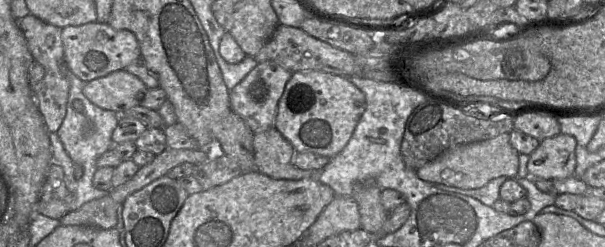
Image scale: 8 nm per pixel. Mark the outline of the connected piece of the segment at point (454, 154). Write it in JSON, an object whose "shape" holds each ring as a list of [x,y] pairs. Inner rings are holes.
{"shape":[[[503,133],[492,139],[451,147],[416,170],[416,173],[421,180],[433,184],[478,189],[500,176],[516,178],[518,170],[519,153],[510,144],[510,134]]]}

